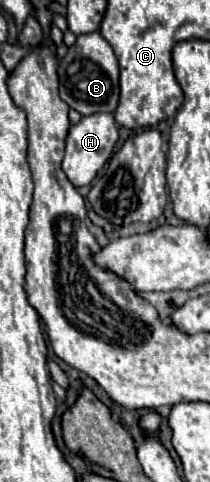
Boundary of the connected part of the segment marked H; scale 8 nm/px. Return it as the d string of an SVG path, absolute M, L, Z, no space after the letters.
M91 114L91 116L83 116L79 124L73 124L69 130L69 136L67 136L65 158L61 164L69 182L75 188L91 184L93 178L97 176L97 172L111 158L117 140L119 140L119 130L117 130L117 124L113 120L113 114Z

